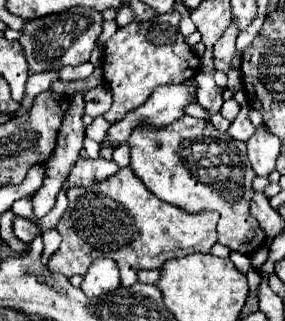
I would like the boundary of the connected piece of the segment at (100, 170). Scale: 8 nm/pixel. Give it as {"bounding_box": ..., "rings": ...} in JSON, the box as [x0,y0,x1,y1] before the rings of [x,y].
{"bounding_box":[63,158,119,190],"rings":[[[79,158],[63,184],[65,184],[65,190],[69,190],[69,188],[73,188],[77,184],[89,186],[93,182],[109,178],[117,170],[119,170],[119,166],[113,164],[113,160],[105,160],[105,158],[95,158],[95,160]]]}

